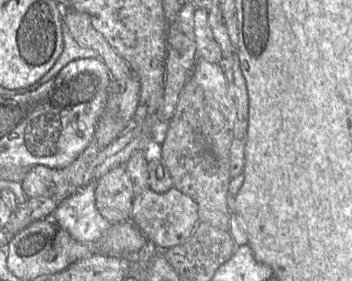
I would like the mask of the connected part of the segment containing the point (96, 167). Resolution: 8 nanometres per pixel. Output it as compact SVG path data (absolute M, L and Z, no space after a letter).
M157 114L156 117L147 117L140 125L132 124L86 166L83 186L97 181L110 169L124 165L137 150L145 150L148 162L152 159L162 159L162 145L169 123L170 121L161 122Z

